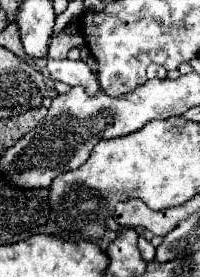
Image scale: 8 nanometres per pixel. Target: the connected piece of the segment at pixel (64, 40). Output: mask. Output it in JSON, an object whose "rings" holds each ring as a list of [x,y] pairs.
{"rings":[[[60,30],[50,40],[50,56],[56,58],[56,60],[62,60],[62,58],[66,58],[68,50],[72,46],[78,46],[78,44],[84,44],[84,36],[82,36],[80,30],[74,30],[74,32]]]}

